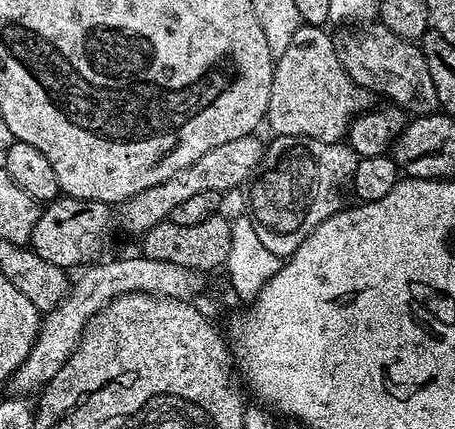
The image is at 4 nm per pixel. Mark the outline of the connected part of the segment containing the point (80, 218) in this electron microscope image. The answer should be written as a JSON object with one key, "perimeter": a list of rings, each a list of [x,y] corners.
{"perimeter":[[[58,196],[42,209],[31,239],[31,248],[43,256],[43,260],[51,260],[51,264],[56,266],[84,267],[100,259],[113,238],[113,214],[109,210],[112,209],[107,202]]]}

